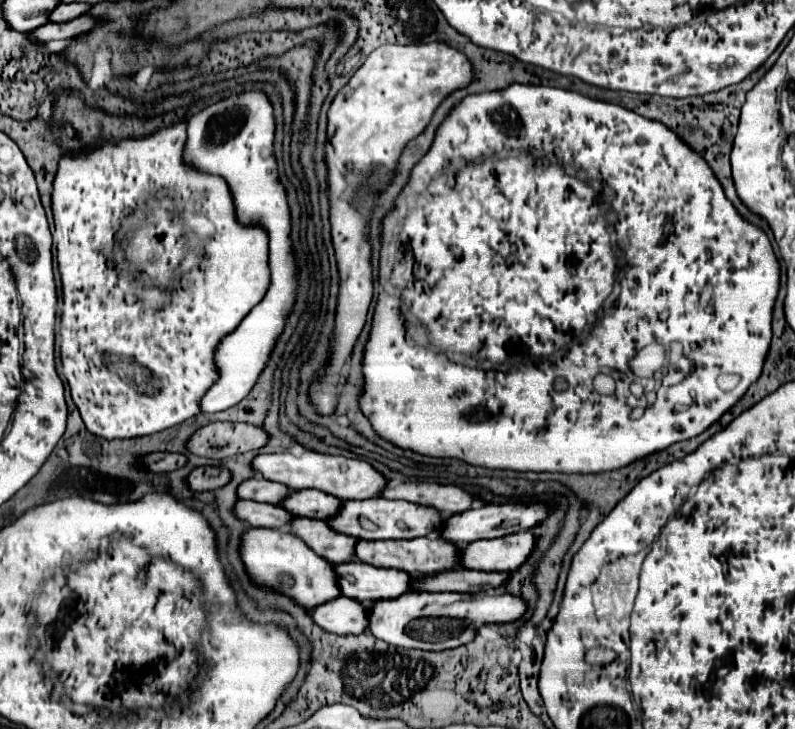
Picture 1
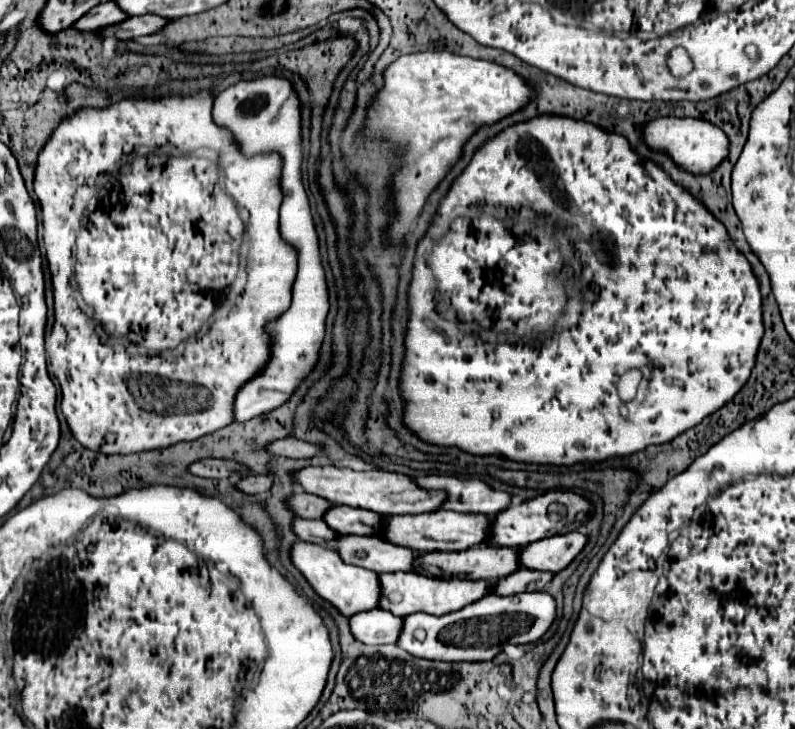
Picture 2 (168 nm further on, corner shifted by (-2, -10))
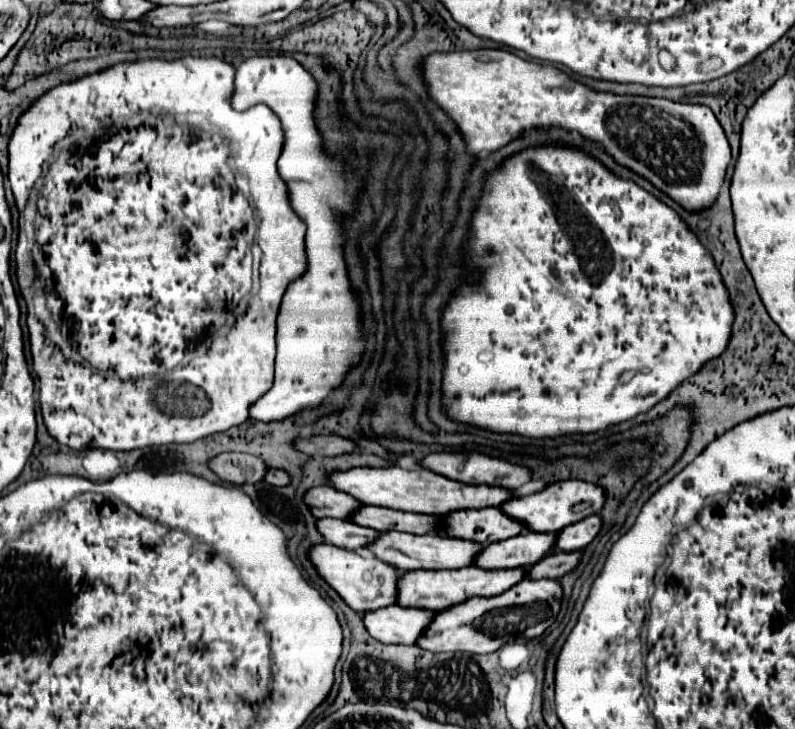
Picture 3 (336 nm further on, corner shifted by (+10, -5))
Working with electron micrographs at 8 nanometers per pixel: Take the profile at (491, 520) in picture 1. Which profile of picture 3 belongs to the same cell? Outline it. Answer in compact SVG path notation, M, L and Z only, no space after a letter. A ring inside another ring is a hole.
M561 480L561 482L553 482L553 484L545 486L543 490L535 492L535 494L529 494L523 498L509 498L509 502L501 504L501 510L509 518L527 526L531 532L555 534L569 524L575 524L591 514L597 514L601 510L603 502L605 502L605 494L603 494L601 486L589 484L583 480ZM577 504L583 504L581 512L573 512L573 506L577 506Z

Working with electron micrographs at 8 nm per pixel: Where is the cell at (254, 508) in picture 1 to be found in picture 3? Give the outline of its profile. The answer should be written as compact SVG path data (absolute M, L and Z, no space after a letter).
M337 518L317 520L317 530L325 542L347 550L363 548L377 536L377 532L371 528L363 528L349 520L337 520Z

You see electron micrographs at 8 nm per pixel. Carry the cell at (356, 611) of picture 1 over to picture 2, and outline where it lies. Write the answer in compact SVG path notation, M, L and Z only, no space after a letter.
M379 607L351 617L351 631L355 639L367 645L395 645L399 639L399 629L403 629L403 617L391 615L391 611Z

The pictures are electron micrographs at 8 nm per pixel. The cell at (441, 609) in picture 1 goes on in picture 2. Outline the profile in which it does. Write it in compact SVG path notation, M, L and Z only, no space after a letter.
M533 591L533 593L519 593L519 595L509 595L509 597L501 597L501 595L487 595L467 607L463 607L461 611L453 611L449 615L427 615L427 613L415 613L405 617L403 623L403 631L399 637L399 647L405 649L407 653L421 657L421 659L435 659L435 661L489 661L495 655L499 655L503 651L503 645L509 641L515 641L515 645L523 645L523 643L533 643L537 639L541 639L549 627L553 625L557 615L557 605L555 599L545 593L545 591Z

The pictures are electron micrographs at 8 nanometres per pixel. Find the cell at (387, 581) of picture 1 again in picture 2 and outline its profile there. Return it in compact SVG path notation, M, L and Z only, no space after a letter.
M383 573L381 575L381 607L391 611L393 615L407 617L411 613L429 613L429 615L447 615L451 611L459 611L477 599L483 599L491 593L489 581L467 581L467 579L433 579L427 575L415 573Z

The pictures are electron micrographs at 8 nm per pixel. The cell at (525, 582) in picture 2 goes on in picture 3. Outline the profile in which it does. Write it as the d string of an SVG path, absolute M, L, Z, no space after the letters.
M551 552L543 556L535 566L529 566L525 570L525 578L529 580L541 580L541 578L561 578L567 572L571 572L581 558L581 552Z

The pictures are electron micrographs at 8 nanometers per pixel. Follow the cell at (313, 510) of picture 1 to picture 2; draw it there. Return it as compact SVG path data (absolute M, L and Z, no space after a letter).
M335 505L325 515L325 523L331 529L341 531L341 535L379 535L383 533L383 521L385 515L347 505Z

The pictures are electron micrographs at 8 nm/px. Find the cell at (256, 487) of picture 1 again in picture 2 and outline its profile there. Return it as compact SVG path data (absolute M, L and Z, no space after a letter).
M305 491L293 493L289 503L291 503L293 511L297 513L297 517L303 517L303 519L323 519L323 515L333 507L331 501L327 501L319 495L305 493Z

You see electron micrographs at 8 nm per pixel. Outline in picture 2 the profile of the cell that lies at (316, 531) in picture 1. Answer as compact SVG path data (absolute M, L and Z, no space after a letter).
M341 535L337 539L337 551L345 563L359 565L375 573L411 571L411 563L415 561L415 555L419 555L409 547L389 543L383 537L361 535Z

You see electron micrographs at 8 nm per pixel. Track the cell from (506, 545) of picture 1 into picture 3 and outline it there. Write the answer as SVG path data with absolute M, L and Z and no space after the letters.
M589 516L577 524L571 524L571 526L557 532L557 540L553 544L553 550L561 550L561 552L581 550L597 536L599 528L601 528L599 516Z

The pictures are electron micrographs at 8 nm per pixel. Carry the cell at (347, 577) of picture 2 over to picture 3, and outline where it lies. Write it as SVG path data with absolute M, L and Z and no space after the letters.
M313 544L309 560L317 574L343 598L343 602L357 614L395 604L395 578L397 570L375 556L361 556L355 550L343 550L333 544Z

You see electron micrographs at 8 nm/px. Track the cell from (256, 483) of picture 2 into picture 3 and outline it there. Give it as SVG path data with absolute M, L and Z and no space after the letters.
M267 468L265 472L265 482L271 484L271 486L287 486L289 484L289 476L281 470L273 470L273 468Z

